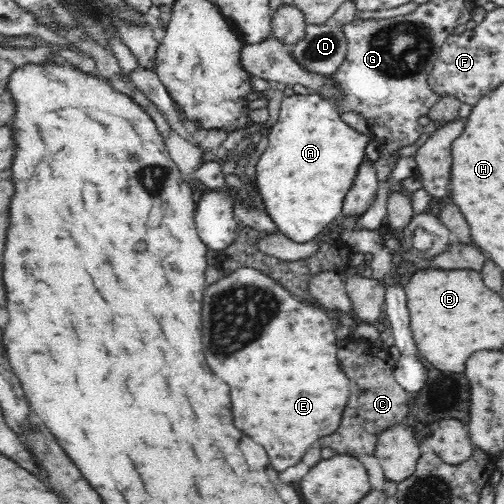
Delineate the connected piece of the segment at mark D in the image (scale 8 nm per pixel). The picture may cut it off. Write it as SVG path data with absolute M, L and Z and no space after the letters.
M334 23L306 27L302 42L290 46L292 57L310 72L332 76L346 60L347 38L341 26Z

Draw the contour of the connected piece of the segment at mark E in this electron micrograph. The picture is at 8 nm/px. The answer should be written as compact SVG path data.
M242 267L206 288L202 324L208 366L230 386L234 424L266 448L276 470L296 466L318 438L338 428L350 382L338 368L336 332L322 308L292 298L259 270Z

